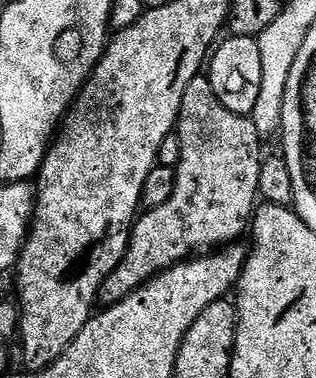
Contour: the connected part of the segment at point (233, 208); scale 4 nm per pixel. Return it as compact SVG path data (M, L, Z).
M199 75L195 79L191 79L191 83L187 83L187 91L183 91L183 103L181 110L177 116L176 135L181 144L181 162L177 165L177 178L175 179L175 191L171 195L171 199L167 199L167 203L163 203L163 207L155 207L154 209L142 212L137 220L133 223L133 232L129 234L129 246L123 255L123 259L119 263L119 267L115 267L115 271L101 284L101 296L99 298L102 306L108 307L119 303L129 293L134 293L141 285L146 285L153 277L159 273L170 269L172 265L182 264L194 255L208 255L224 246L232 245L242 240L241 236L248 234L251 229L251 222L255 210L259 205L260 194L260 171L263 162L263 154L261 155L261 145L263 139L257 133L255 123L249 117L241 117L235 111L227 111L227 107L223 107L223 103L219 103L219 99L215 95L215 87L211 87L208 76Z

